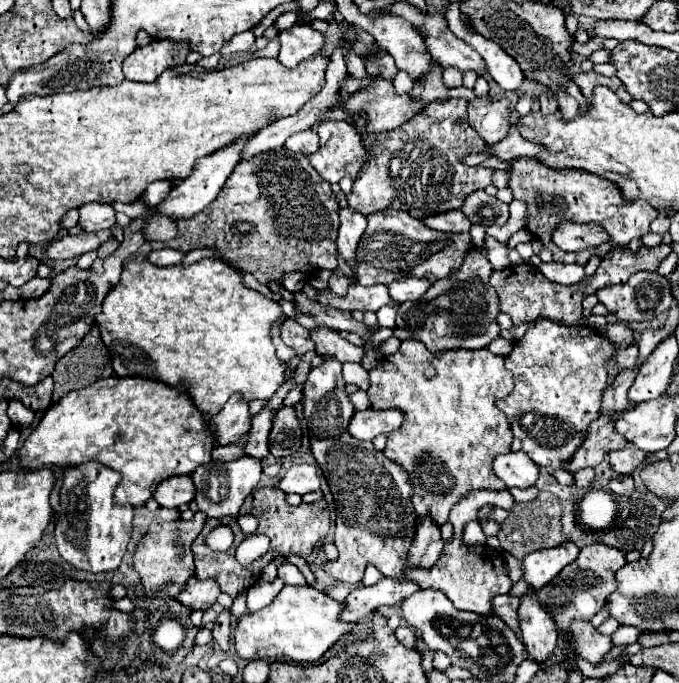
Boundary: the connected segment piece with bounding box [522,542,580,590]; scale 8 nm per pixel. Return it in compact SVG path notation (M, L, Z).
M564 542L562 546L548 548L548 550L536 550L524 556L522 568L524 568L524 580L534 588L540 590L546 586L558 572L574 562L578 558L580 548L574 542Z

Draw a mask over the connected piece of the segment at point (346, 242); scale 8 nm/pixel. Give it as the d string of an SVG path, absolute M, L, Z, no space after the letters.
M342 208L340 210L340 230L338 230L338 254L352 266L356 268L356 246L360 236L366 230L366 216L352 210L352 208Z

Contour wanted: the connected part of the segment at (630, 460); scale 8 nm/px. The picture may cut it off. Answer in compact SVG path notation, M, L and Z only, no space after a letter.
M632 446L632 448L622 448L622 450L616 450L616 452L610 452L610 466L616 474L632 474L638 464L646 458L646 452Z

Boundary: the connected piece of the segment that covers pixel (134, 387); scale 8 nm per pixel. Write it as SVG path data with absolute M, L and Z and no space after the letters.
M110 376L52 404L26 438L20 458L22 468L60 468L98 460L122 472L114 500L142 506L162 480L192 474L200 464L208 464L212 448L214 434L204 414L180 388L152 378Z

